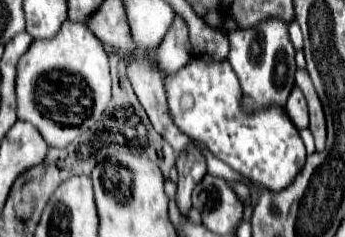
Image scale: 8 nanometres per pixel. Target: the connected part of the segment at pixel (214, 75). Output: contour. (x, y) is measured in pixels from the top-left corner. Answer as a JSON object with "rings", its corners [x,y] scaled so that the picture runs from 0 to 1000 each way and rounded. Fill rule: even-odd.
{"rings":[[[559,249],[513,308],[484,316],[478,376],[507,527],[728,772],[803,814],[838,789],[884,696],[884,612],[814,451],[780,451],[733,485],[704,468],[693,333],[664,257],[594,266]]]}

